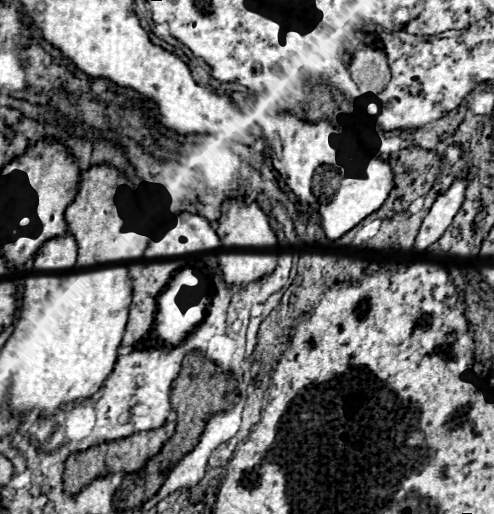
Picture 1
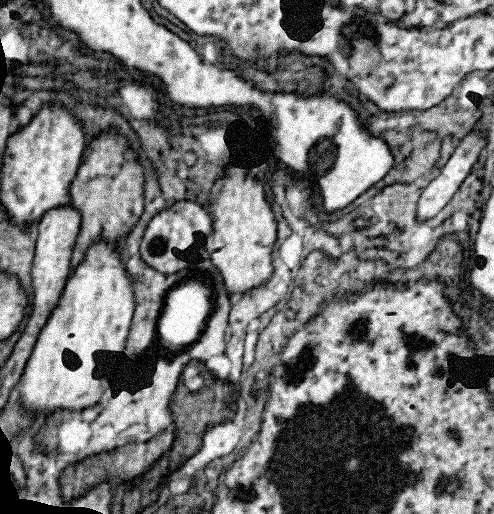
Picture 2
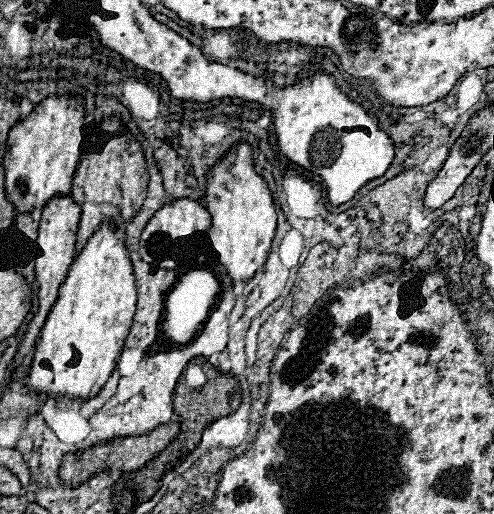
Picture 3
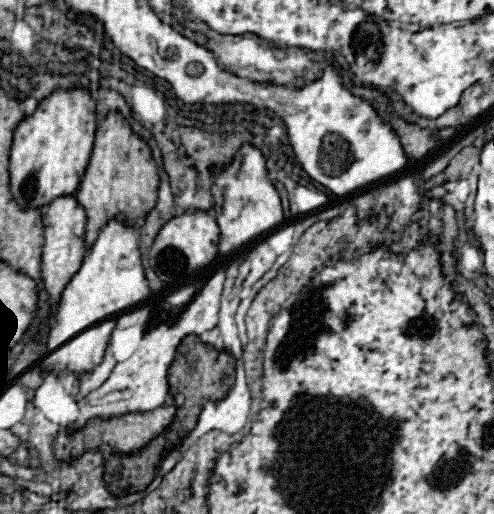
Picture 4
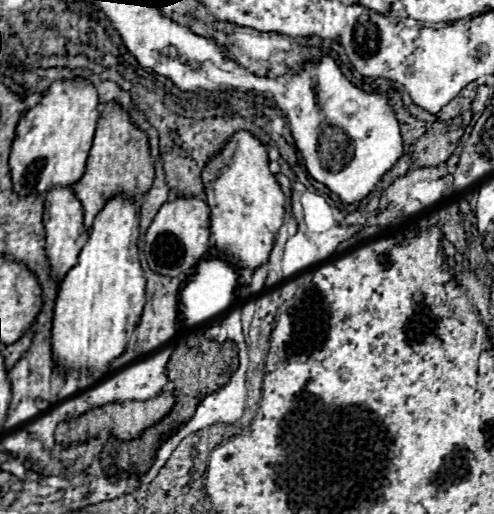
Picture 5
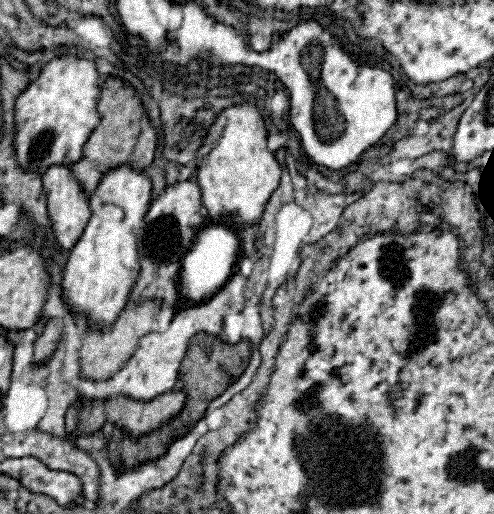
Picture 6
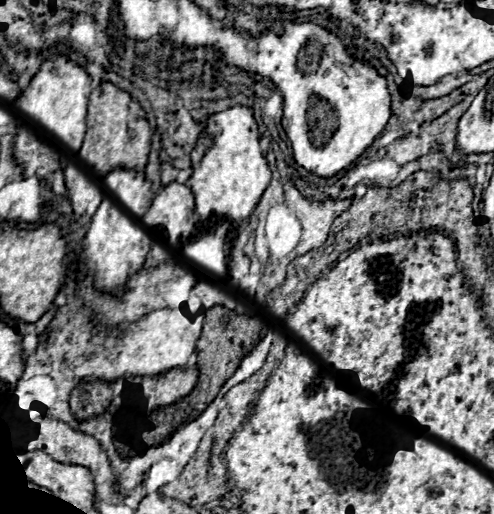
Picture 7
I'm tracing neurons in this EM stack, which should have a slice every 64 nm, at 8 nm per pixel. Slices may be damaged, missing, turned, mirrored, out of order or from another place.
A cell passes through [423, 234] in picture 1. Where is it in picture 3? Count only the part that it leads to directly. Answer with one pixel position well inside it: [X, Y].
[481, 134]

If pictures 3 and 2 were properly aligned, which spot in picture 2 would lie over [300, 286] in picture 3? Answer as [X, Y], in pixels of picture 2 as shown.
[300, 286]

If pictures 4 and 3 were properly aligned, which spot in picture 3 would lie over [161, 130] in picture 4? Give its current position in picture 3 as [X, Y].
[155, 120]

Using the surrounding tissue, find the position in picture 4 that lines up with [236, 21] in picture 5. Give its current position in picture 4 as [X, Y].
[238, 24]

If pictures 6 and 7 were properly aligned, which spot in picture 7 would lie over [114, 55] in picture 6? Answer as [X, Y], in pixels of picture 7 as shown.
[106, 66]

